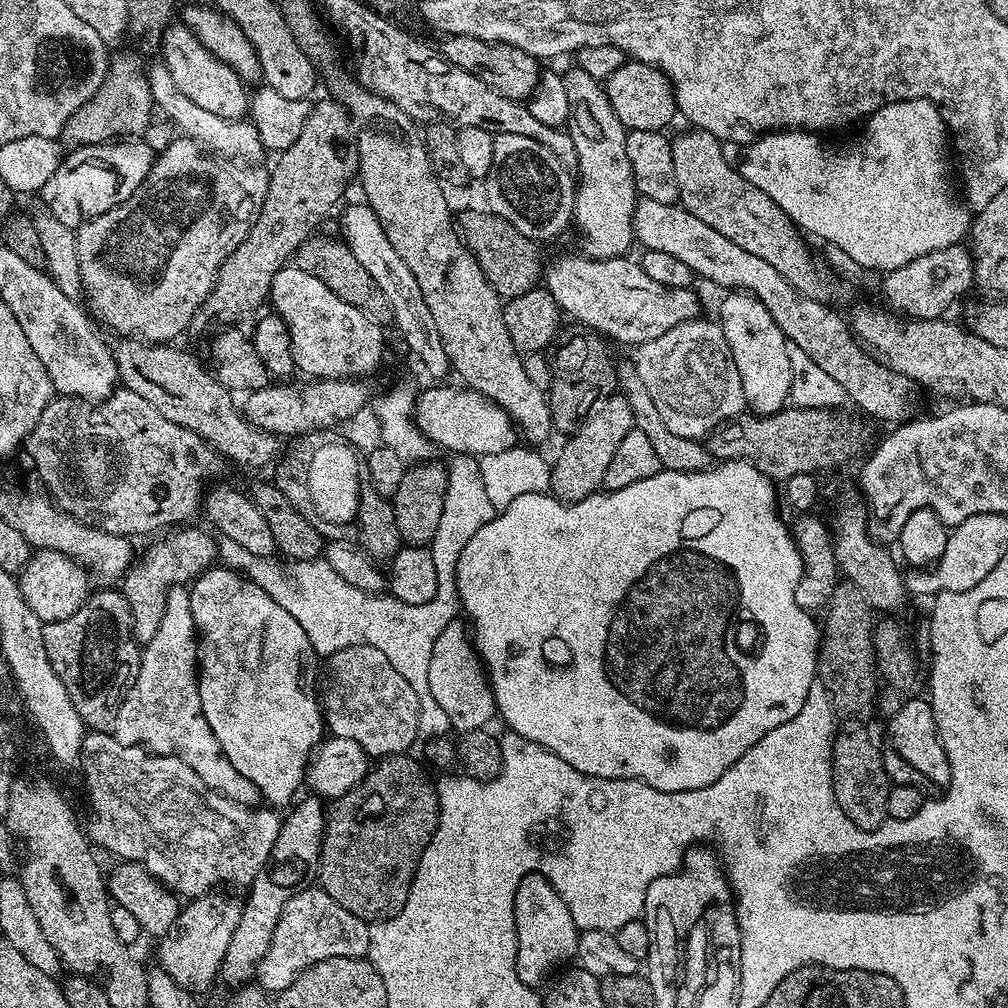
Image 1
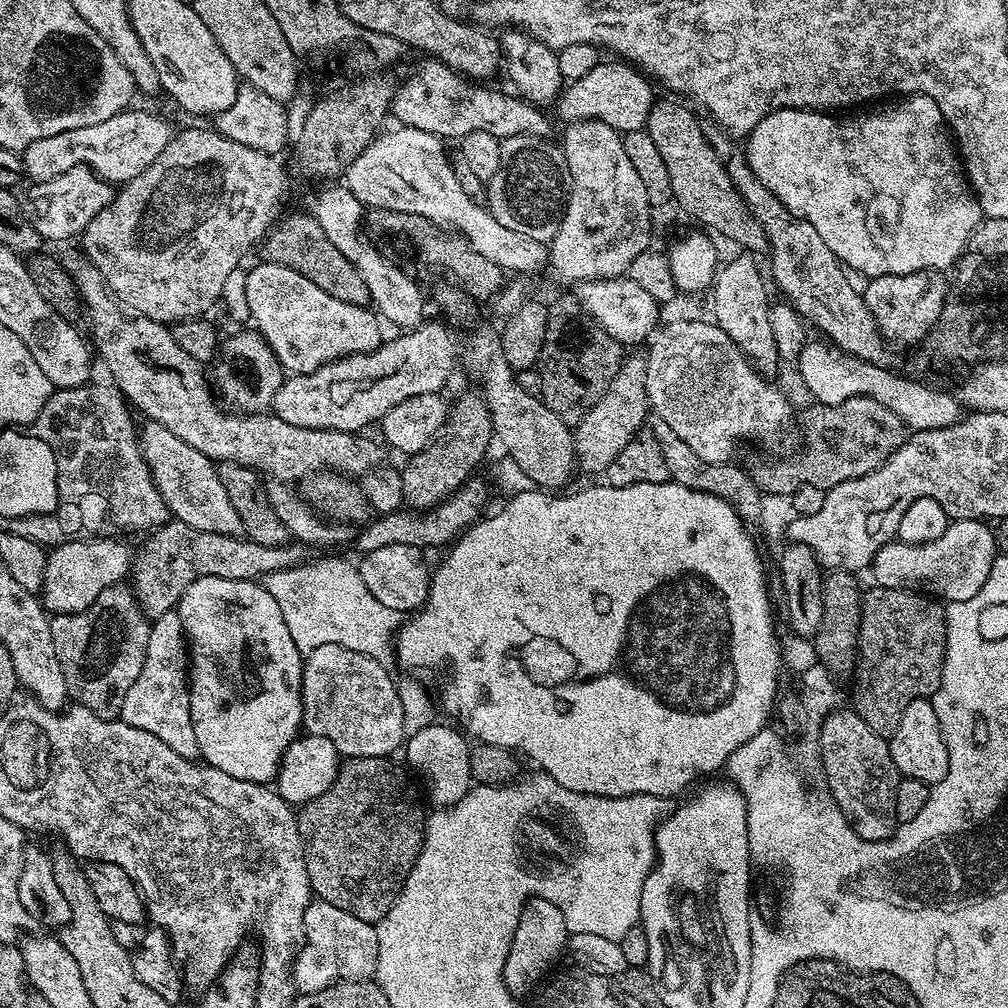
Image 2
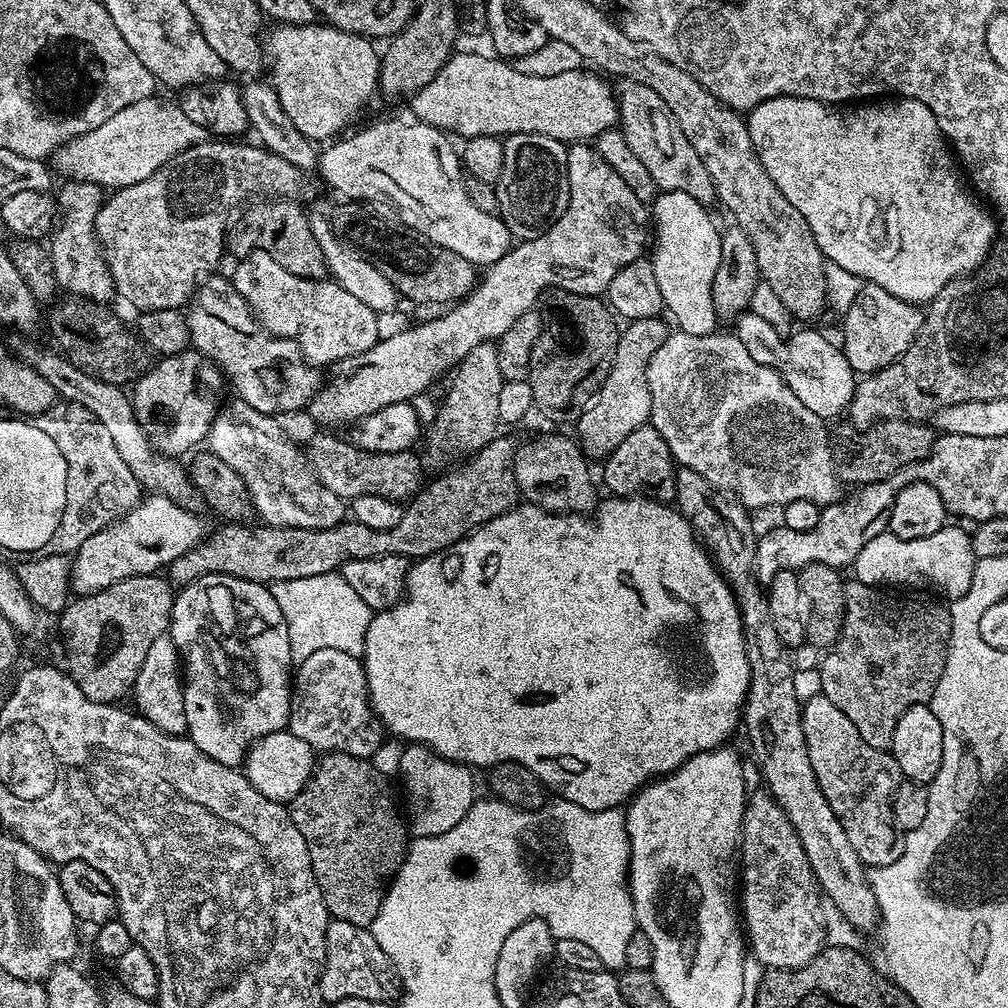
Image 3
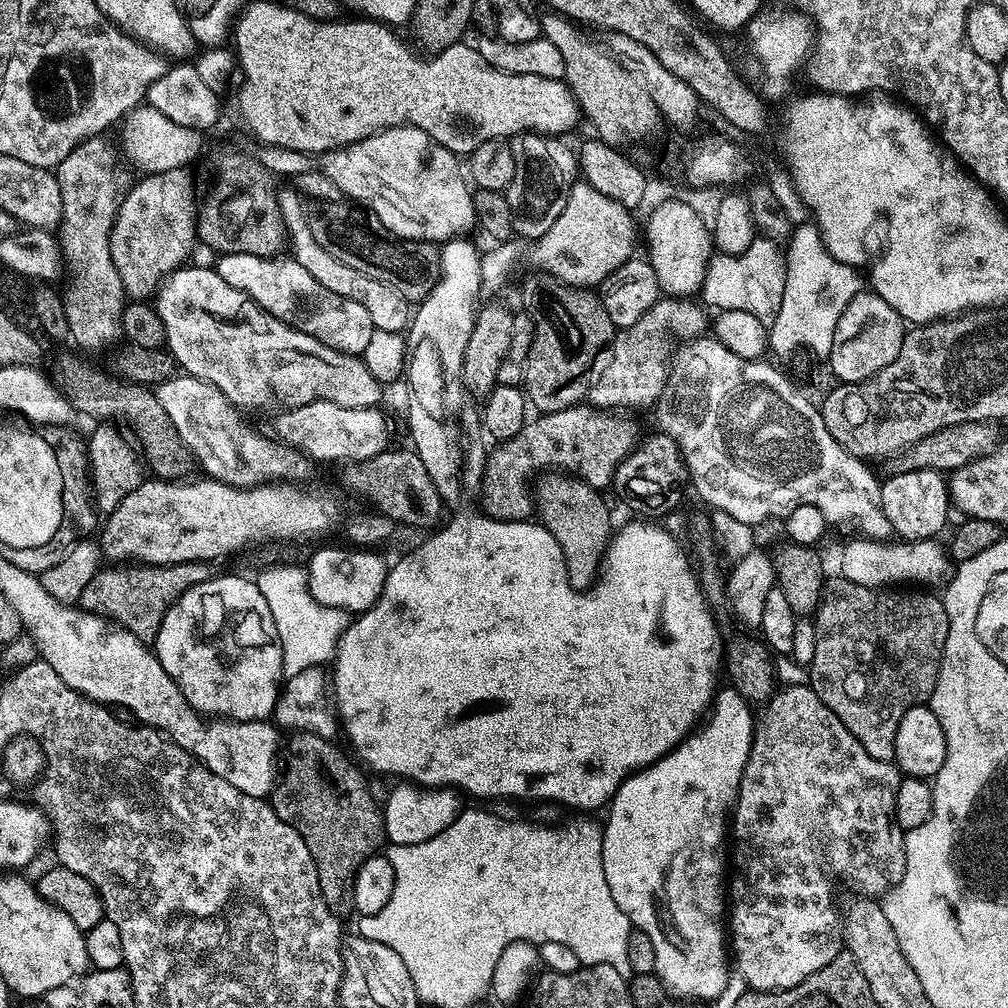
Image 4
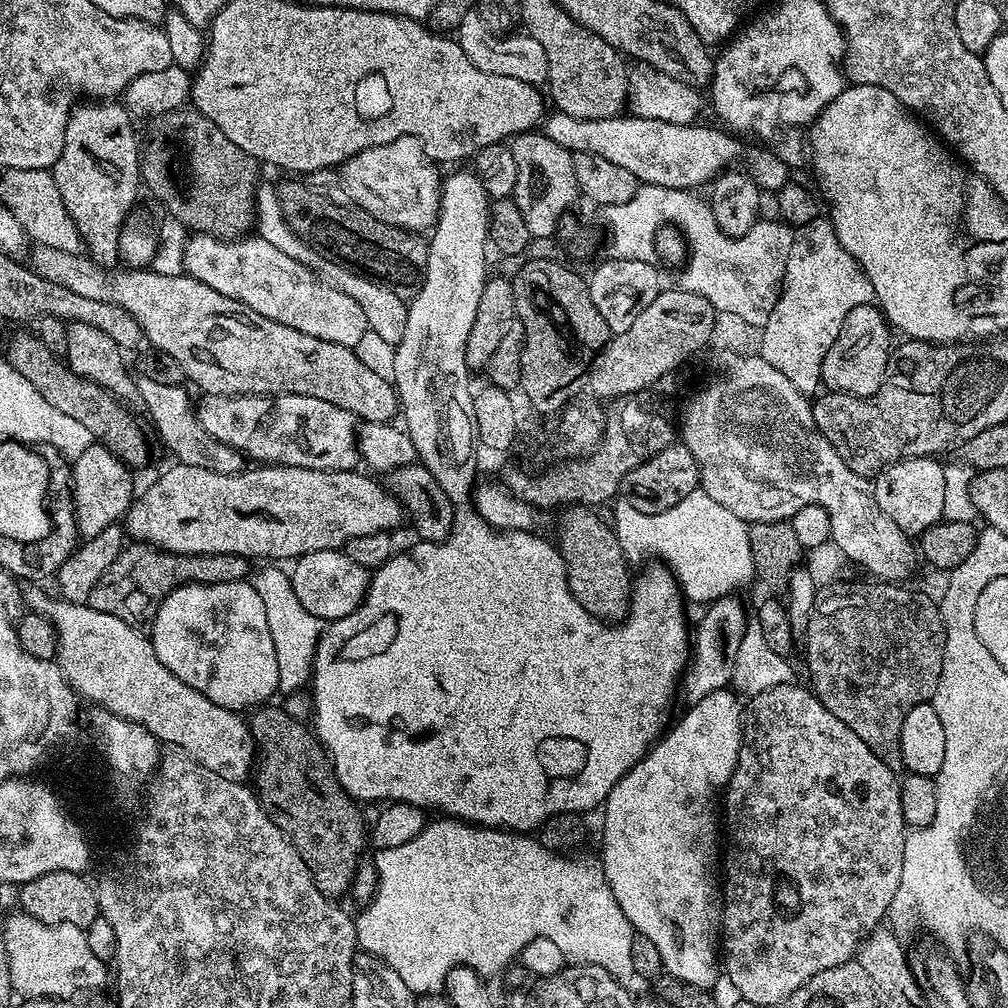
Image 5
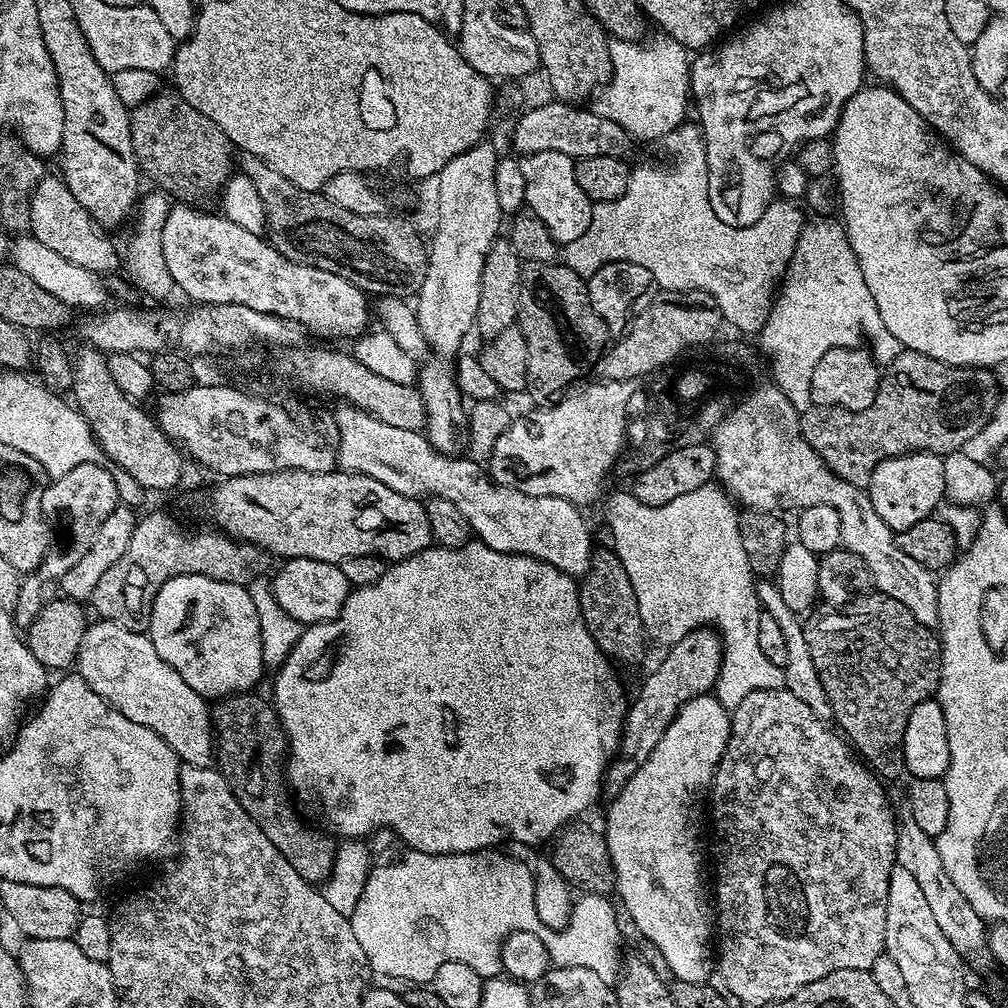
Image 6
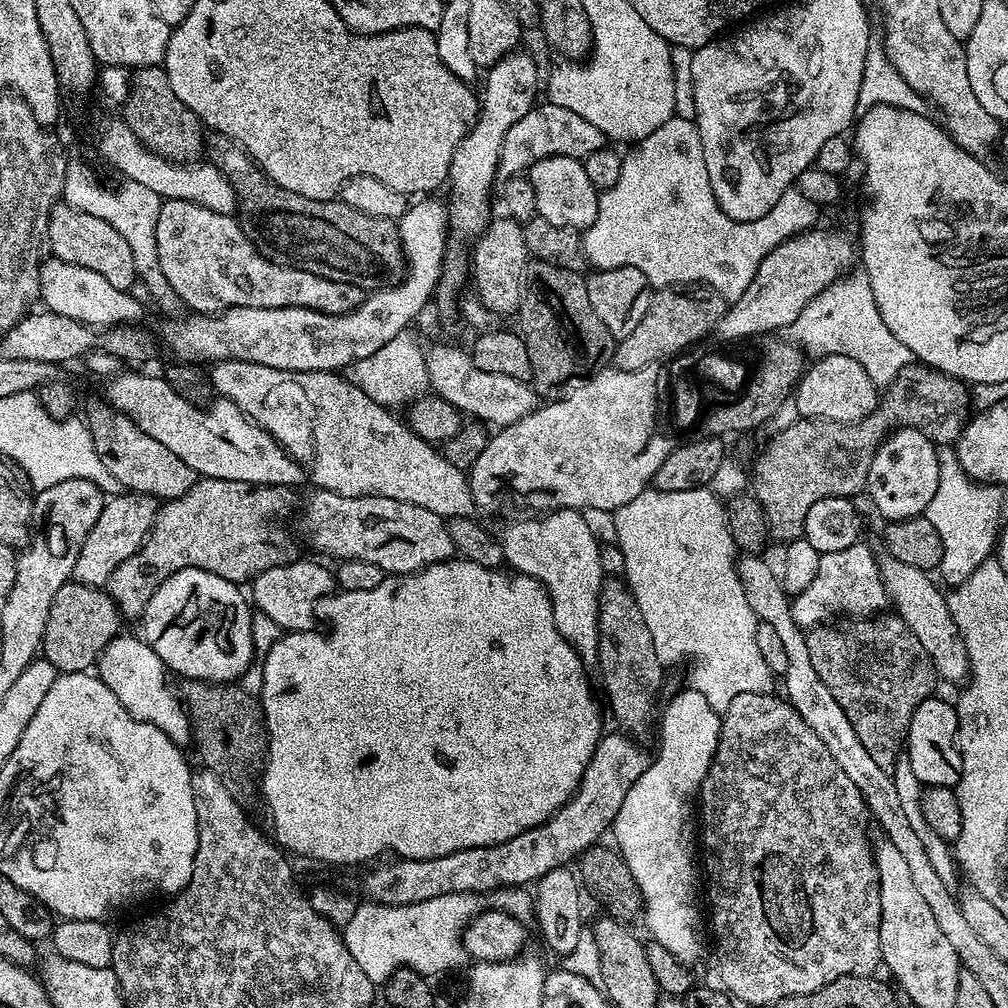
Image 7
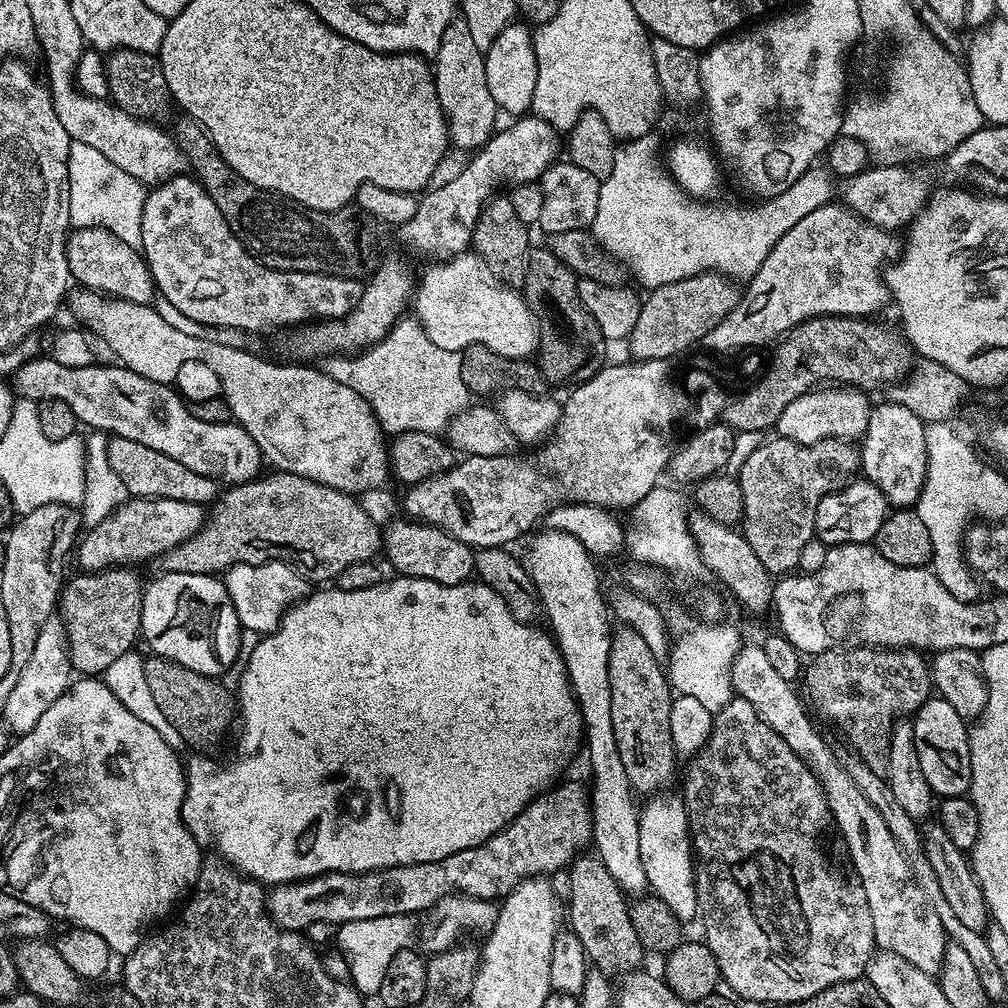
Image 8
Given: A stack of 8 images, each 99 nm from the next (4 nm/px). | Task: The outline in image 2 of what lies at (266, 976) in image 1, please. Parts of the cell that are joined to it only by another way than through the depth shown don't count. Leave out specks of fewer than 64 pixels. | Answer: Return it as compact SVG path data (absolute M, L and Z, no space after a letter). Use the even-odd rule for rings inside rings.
M316 898L304 915L304 942L292 962L292 982L297 993L326 990L341 980L367 980L376 971L378 962L378 934L376 925L330 906L330 902Z

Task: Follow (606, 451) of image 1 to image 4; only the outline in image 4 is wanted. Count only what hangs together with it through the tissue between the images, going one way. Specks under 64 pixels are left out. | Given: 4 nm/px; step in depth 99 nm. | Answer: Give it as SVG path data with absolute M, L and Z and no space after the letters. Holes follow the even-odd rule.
M676 296L661 298L654 302L654 306L650 306L650 310L646 310L646 314L642 314L642 318L638 318L638 322L634 322L634 326L619 329L612 338L610 351L607 353L608 361L606 356L599 365L600 373L599 368L595 373L596 381L591 381L586 397L587 403L601 410L651 409L666 386L668 366L672 362L678 342L703 337L707 333L704 332L707 328L709 331L709 313L695 302L692 298Z

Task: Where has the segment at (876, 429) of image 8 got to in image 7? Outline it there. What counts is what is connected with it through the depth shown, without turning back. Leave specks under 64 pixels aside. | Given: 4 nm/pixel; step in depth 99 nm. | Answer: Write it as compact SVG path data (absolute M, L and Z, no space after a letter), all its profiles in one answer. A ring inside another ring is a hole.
M897 428L880 445L870 462L866 496L888 522L925 515L930 498L934 498L938 490L939 469L937 445L928 440L926 434L913 428Z

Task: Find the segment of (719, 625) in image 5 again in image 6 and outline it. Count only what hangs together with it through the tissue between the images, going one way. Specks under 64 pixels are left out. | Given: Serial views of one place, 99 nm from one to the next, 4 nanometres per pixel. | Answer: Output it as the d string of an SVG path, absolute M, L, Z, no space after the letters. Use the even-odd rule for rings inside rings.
M711 627L696 628L676 644L667 649L664 661L649 674L636 696L636 701L631 701L624 717L624 731L620 733L620 746L612 761L606 769L602 785L609 797L615 798L620 793L622 786L638 769L646 758L658 746L658 738L670 726L670 722L678 714L678 710L686 702L694 698L711 693L719 678L719 670L723 664L724 645L721 644L721 635Z

